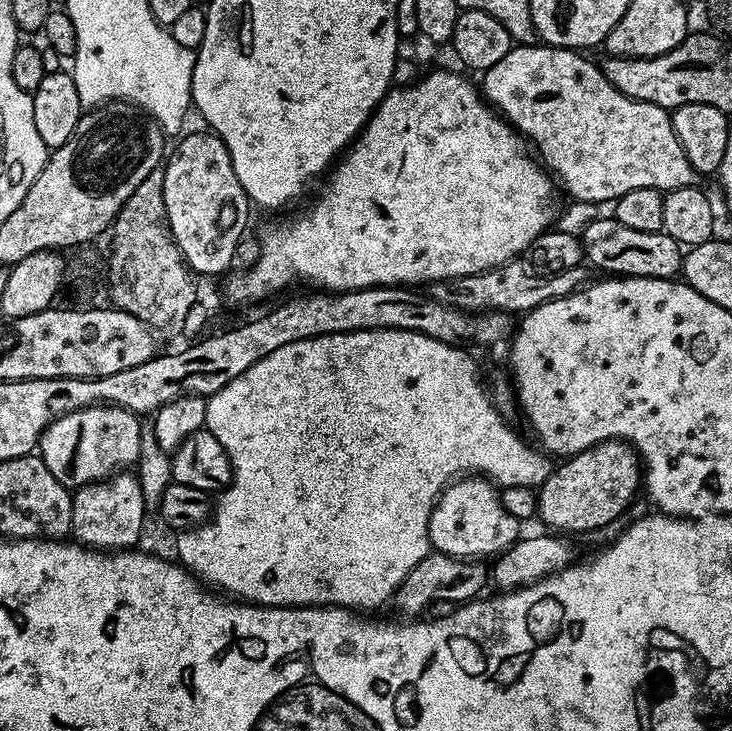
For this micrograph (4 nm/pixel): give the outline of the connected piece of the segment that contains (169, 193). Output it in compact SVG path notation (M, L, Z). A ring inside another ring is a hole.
M203 131L190 133L173 152L171 149L163 165L166 214L172 236L189 268L201 277L229 271L250 209L248 195L238 182L238 174L234 174L226 146L211 131Z

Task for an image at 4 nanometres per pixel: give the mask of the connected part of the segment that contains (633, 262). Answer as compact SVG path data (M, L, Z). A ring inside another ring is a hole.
M601 215L587 226L582 235L584 258L590 265L601 268L601 273L613 277L645 276L646 278L673 279L681 271L685 253L682 245L670 234L663 232L647 232L646 230L630 230L630 226L622 226L611 215Z

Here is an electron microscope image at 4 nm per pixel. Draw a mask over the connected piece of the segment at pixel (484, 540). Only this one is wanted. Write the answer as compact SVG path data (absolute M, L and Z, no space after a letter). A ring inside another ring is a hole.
M465 474L452 481L436 498L430 514L428 543L437 552L461 558L495 558L521 539L522 521L503 505L501 489L479 474Z

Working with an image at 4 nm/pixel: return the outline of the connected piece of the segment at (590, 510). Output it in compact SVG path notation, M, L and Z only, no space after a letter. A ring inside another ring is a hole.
M603 440L578 454L567 457L555 465L554 471L546 482L541 484L536 498L539 519L549 524L549 529L560 534L568 532L592 532L595 528L604 528L612 524L632 504L632 499L642 488L642 465L636 449L623 440Z

